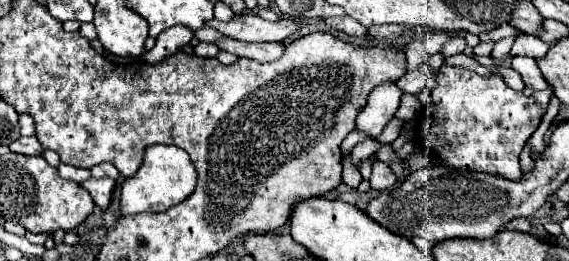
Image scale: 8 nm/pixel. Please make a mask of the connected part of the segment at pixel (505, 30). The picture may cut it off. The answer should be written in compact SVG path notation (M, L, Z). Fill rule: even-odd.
M502 24L502 26L498 26L498 30L494 30L494 32L486 34L486 36L480 36L480 40L482 40L482 42L488 42L488 40L498 42L500 38L506 38L506 36L518 36L518 34L520 34L518 28L514 28L514 26L510 26L510 24Z

